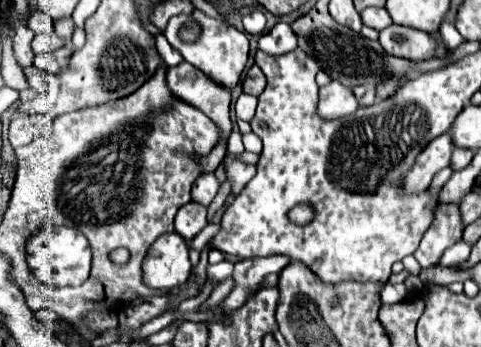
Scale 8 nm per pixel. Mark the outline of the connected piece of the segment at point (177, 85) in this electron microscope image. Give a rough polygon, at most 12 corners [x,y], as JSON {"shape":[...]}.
{"shape":[[186,61],[168,67],[170,91],[218,125],[204,173],[220,165],[232,133],[230,89]]}

